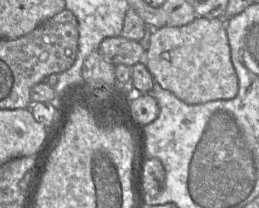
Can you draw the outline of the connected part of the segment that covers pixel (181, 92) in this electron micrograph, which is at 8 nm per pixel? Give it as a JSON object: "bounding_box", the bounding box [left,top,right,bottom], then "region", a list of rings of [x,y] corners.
{"bounding_box":[146,17,239,104],"region":[[[196,17],[184,26],[155,29],[146,50],[146,67],[163,89],[187,104],[230,100],[239,90],[224,18]]]}

